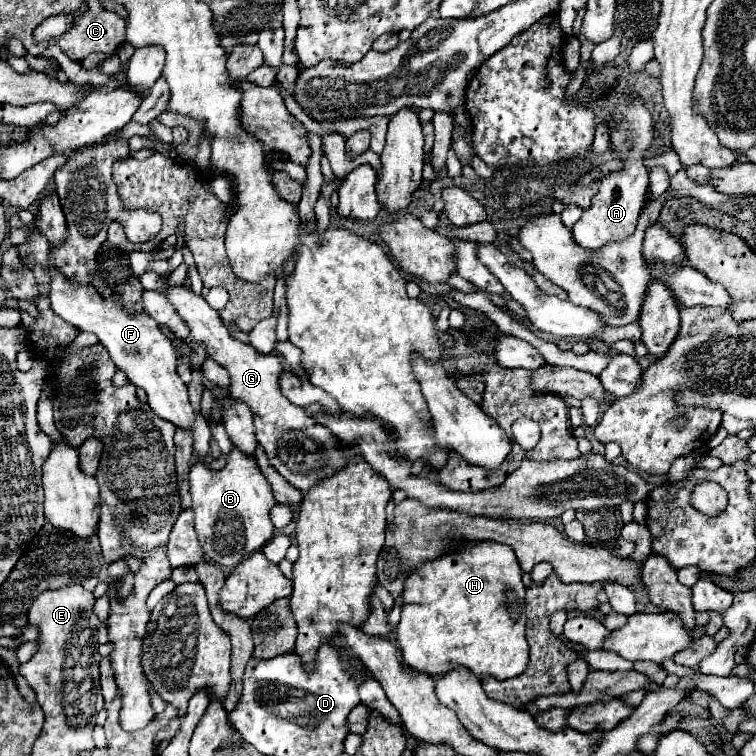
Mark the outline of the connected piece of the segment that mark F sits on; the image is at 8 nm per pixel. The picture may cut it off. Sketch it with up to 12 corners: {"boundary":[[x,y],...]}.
{"boundary":[[53,270],[53,312],[93,332],[151,410],[193,432],[211,428],[177,374],[177,350],[147,312],[105,300]]}

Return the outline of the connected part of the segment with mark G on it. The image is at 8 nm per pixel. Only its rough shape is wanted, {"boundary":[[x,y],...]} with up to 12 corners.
{"boundary":[[185,286],[167,298],[207,346],[267,438],[317,426],[279,386],[277,354],[229,336],[217,310]]}

